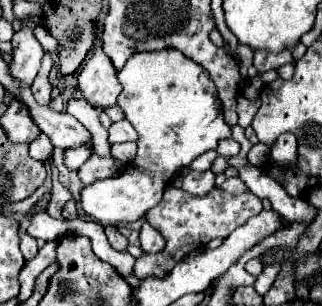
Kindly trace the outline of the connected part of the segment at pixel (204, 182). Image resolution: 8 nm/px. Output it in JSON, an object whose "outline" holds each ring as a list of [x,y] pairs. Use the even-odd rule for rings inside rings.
{"outline":[[[194,170],[188,176],[184,176],[182,190],[200,196],[200,194],[206,194],[206,192],[210,192],[214,188],[214,180],[216,180],[216,176],[214,176],[212,170],[202,170],[202,172]]]}

